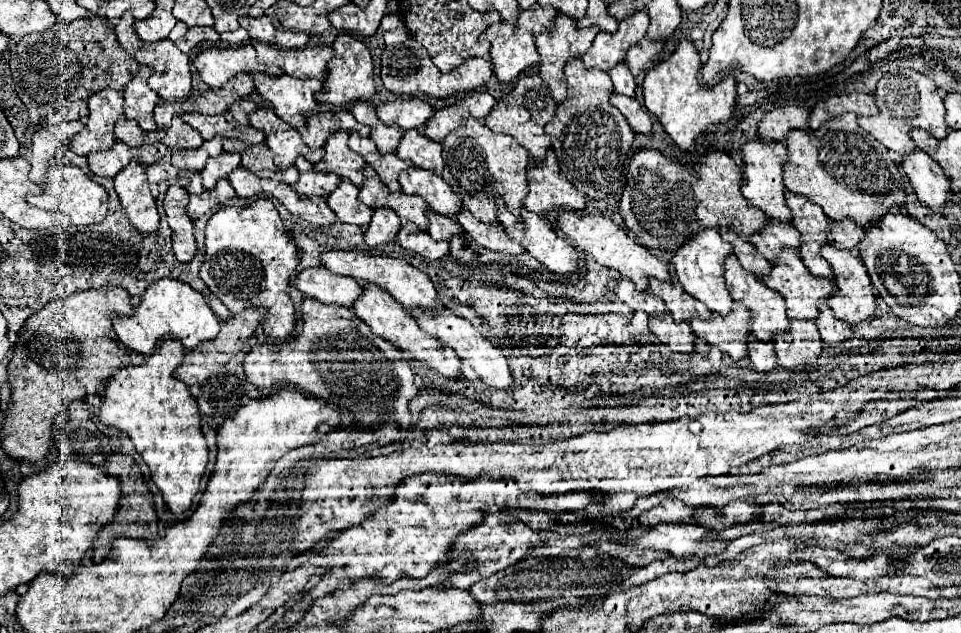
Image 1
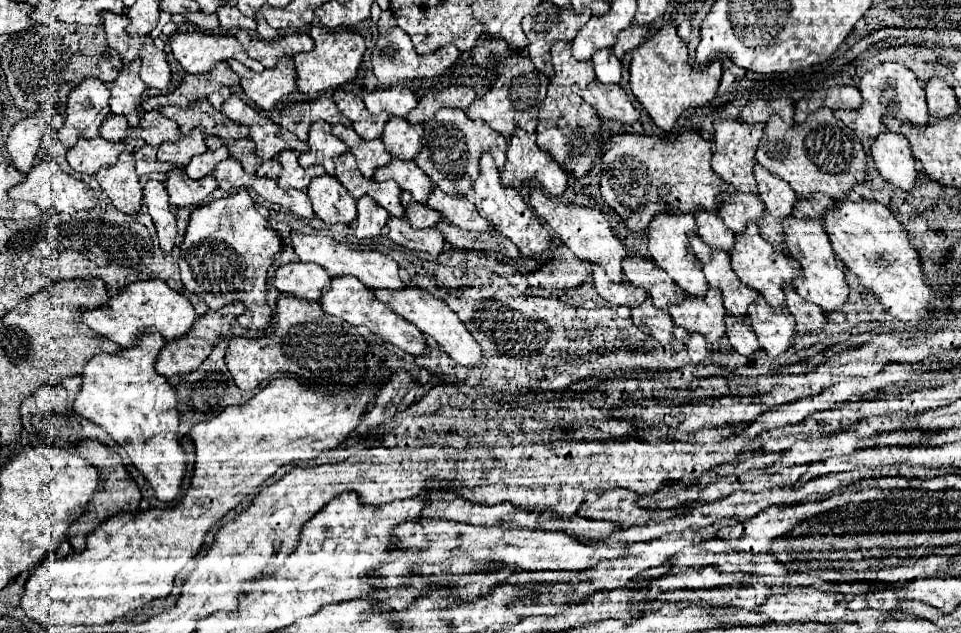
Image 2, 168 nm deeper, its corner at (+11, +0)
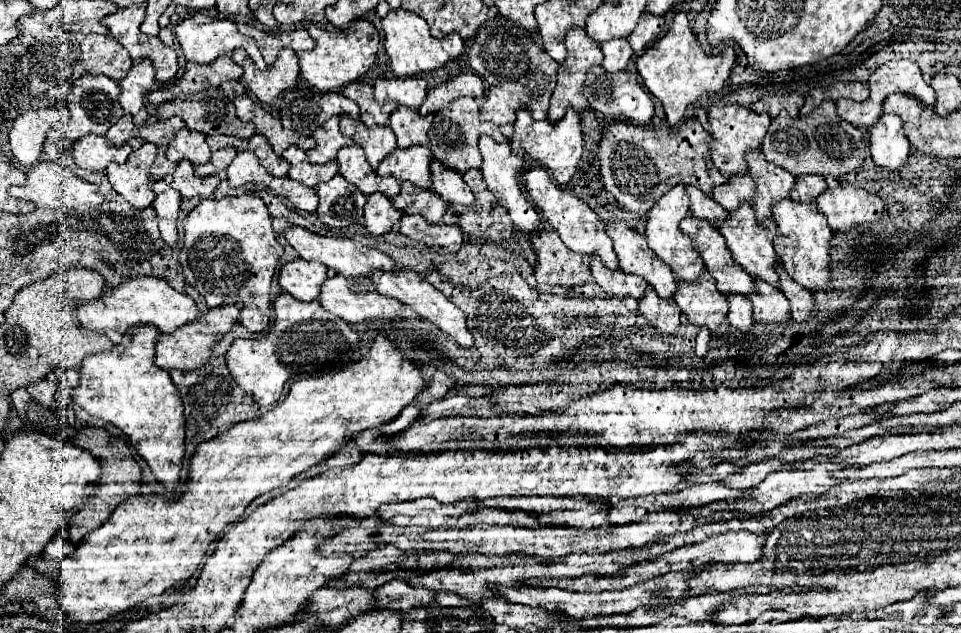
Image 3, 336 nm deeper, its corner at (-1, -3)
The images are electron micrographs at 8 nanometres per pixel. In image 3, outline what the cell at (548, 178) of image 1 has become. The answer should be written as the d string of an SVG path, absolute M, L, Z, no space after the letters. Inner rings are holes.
M520 108L516 116L518 118L514 122L514 134L512 134L514 152L522 150L534 164L546 168L558 184L570 182L582 158L582 130L580 130L580 118L576 116L576 112L568 110L566 116L556 124L550 124L548 120L534 122L530 112L524 108Z

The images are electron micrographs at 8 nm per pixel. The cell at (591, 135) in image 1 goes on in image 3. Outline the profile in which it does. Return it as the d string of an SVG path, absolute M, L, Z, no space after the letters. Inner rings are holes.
M574 28L574 30L568 30L566 34L566 50L568 50L568 56L566 56L566 62L558 68L558 84L552 92L550 98L550 106L548 110L548 120L552 124L556 124L568 108L572 108L576 114L584 114L588 108L586 108L586 98L584 98L584 80L588 76L588 70L592 66L602 66L602 50L600 46L594 46L594 42L590 42L590 38L586 38L586 30L584 28Z

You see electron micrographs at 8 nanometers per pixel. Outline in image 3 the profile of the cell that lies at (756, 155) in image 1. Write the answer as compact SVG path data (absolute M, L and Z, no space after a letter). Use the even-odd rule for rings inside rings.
M716 104L716 106L708 108L708 122L710 122L710 132L714 136L714 146L710 150L714 166L728 178L748 174L746 152L762 148L762 140L770 128L772 118L768 114L756 114L744 106Z

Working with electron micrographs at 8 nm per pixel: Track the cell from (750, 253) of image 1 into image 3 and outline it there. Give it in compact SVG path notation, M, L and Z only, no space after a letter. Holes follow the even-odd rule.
M686 186L686 192L690 194L690 206L692 206L692 214L696 218L710 222L714 228L720 226L718 222L724 222L728 218L726 210L722 210L722 206L718 206L718 202L714 202L706 194L702 194L698 188Z

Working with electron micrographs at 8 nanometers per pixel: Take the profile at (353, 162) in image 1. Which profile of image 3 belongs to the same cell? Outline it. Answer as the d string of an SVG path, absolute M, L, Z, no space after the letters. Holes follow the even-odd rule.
M330 118L326 124L322 124L314 134L312 138L316 140L316 148L314 150L308 150L308 158L312 164L326 164L326 162L332 162L336 160L336 152L344 146L352 146L354 142L344 136L338 128L340 124L340 118Z

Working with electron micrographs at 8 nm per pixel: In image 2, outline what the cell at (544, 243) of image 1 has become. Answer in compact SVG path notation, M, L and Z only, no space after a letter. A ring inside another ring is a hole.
M482 153L480 157L480 175L474 183L474 201L476 201L476 209L482 217L490 219L490 223L496 225L496 229L508 237L522 255L532 257L532 255L542 255L548 245L550 245L550 235L546 225L528 209L526 201L520 197L520 193L512 187L512 185L502 185L500 181L500 173L498 167L494 165L494 159L490 157L490 153Z

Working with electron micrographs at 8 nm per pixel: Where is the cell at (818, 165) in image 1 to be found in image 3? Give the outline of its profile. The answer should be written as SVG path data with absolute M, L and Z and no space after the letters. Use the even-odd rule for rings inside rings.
M826 100L812 114L800 118L792 118L786 110L782 110L772 120L772 126L762 144L762 152L766 160L788 170L794 178L800 178L804 174L818 174L840 180L844 174L862 168L866 158L866 144L862 132L844 122L836 114L836 104L832 100Z

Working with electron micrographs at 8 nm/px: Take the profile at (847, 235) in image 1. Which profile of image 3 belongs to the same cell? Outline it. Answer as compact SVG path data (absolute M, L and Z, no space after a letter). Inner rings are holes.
M806 176L806 178L796 180L796 188L792 192L792 198L796 198L798 202L816 202L816 198L820 194L824 194L826 190L828 190L828 184L824 178Z

